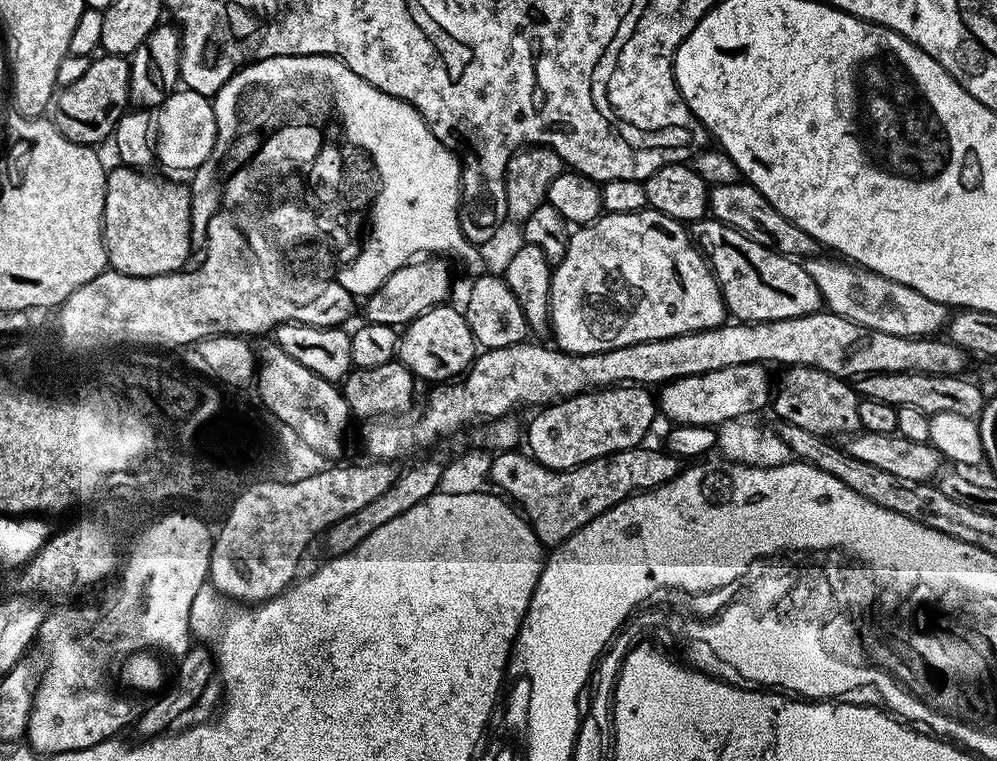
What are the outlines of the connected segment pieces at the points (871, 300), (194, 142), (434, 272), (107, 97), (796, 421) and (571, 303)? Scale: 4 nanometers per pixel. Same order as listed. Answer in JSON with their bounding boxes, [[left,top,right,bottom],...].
[[806,259,950,337],[154,88,218,170],[367,258,452,326],[54,54,130,146],[770,366,862,438],[548,207,726,356]]

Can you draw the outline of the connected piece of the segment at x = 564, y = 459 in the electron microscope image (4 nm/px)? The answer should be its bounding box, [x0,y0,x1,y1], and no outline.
[526,386,658,472]

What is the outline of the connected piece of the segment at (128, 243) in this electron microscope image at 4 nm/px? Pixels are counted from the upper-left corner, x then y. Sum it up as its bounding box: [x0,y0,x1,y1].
[103,166,192,276]

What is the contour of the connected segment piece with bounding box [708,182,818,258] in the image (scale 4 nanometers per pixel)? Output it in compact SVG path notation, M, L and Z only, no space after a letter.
M737 182L715 185L709 191L708 206L715 219L746 234L746 238L754 238L754 242L758 242L778 254L793 258L812 258L817 255L816 240L810 238L810 234L806 234L806 230L802 230L802 226L794 226L794 222L790 222L790 218L778 214L778 210L774 210L774 206L770 206L770 202L766 202L766 198L762 198L762 194L753 184Z

